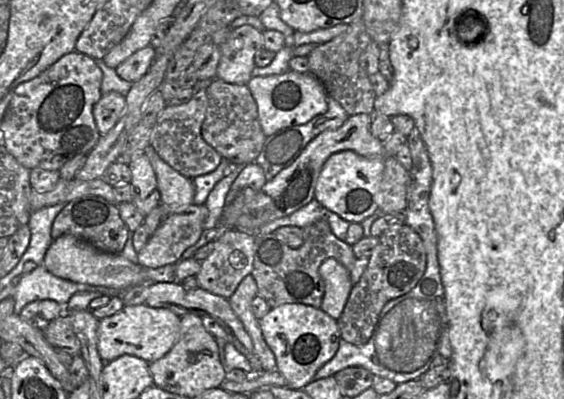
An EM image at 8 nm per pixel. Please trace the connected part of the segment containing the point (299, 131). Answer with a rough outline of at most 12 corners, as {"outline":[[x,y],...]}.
{"outline":[[331,96],[309,122],[267,136],[255,162],[267,181],[349,117]]}

